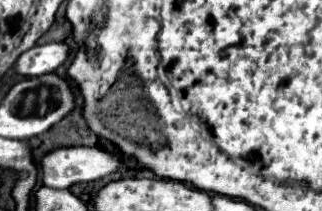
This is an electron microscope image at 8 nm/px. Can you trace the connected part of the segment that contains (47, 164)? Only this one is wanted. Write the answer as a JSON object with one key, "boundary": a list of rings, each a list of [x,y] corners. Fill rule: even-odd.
{"boundary":[[[59,147],[39,161],[41,181],[53,189],[69,189],[75,183],[103,179],[115,173],[121,159],[99,147]]]}

